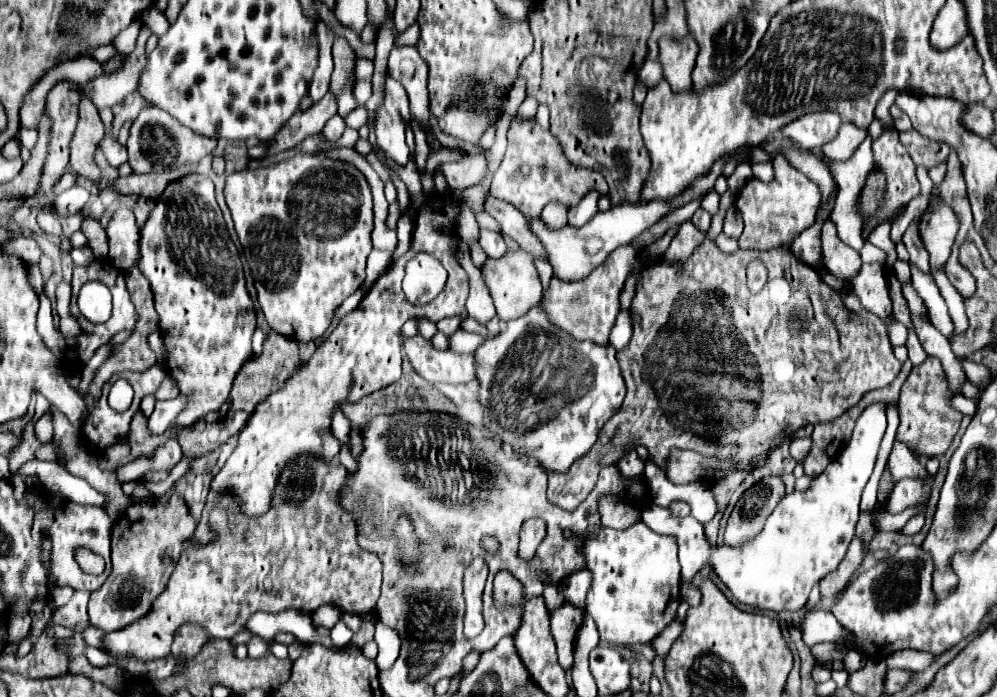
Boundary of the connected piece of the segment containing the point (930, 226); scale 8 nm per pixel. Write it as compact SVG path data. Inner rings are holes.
M937 200L921 216L921 236L931 256L931 266L943 266L951 254L955 234L959 230L957 216L951 208Z

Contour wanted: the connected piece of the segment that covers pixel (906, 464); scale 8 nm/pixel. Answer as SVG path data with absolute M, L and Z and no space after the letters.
M901 440L893 442L893 450L891 450L889 458L887 458L885 470L891 474L893 482L897 482L897 480L901 480L905 476L911 476L911 478L925 476L925 468L921 466L919 458L915 458L911 454L911 450L907 448L907 444L901 442Z

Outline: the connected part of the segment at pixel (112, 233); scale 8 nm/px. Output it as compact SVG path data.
M119 208L109 224L109 260L119 270L131 270L139 258L139 226L135 224L135 216L129 208Z

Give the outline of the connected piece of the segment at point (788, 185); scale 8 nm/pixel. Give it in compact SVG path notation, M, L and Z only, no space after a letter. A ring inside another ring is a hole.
M777 156L775 162L775 180L765 184L757 178L751 178L737 194L735 208L741 212L745 230L739 238L741 248L769 250L783 244L791 244L797 234L813 224L815 212L821 204L821 190L811 182L803 172L793 168L785 156Z

